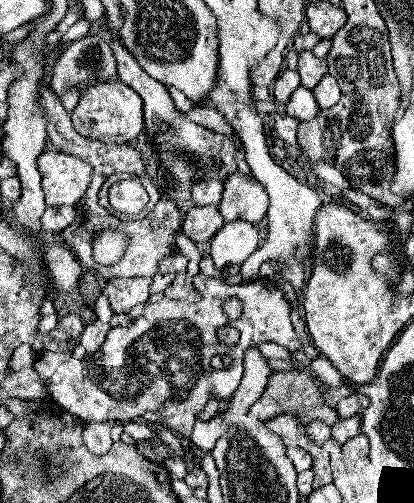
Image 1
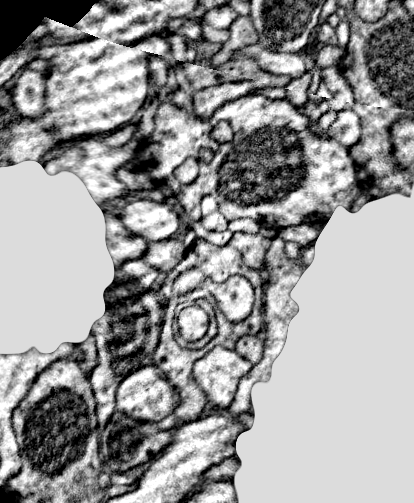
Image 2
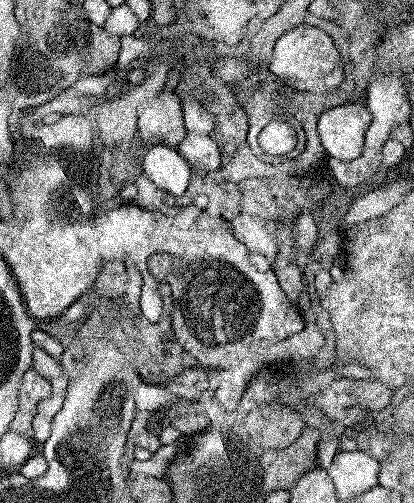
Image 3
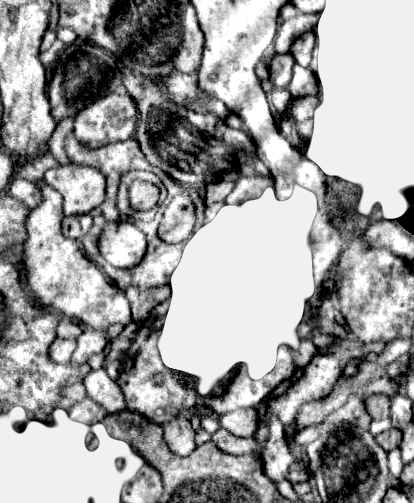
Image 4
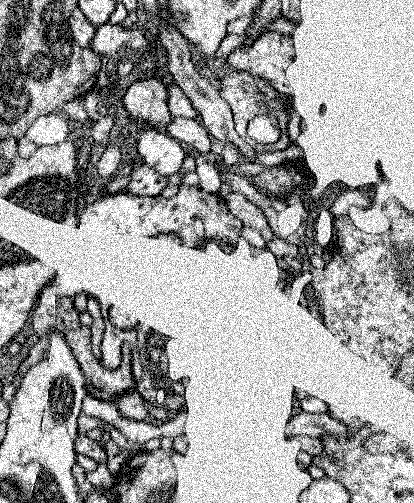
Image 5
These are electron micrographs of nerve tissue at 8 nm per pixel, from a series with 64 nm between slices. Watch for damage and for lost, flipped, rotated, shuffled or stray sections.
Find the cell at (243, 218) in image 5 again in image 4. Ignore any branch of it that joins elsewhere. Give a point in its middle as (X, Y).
(141, 302)

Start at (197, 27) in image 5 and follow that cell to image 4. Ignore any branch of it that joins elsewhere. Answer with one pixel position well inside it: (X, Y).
(154, 31)

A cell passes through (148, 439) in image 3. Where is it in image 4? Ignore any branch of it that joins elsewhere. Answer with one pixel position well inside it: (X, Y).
(298, 474)

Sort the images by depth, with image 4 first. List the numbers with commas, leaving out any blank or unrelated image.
4, 2, 1, 3, 5

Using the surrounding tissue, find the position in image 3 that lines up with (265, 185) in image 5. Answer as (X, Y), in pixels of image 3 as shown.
(274, 203)

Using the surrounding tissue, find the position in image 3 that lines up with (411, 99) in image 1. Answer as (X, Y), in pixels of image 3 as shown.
(10, 2)

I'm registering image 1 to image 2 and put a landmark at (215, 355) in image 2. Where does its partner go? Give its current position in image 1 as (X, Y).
(85, 187)

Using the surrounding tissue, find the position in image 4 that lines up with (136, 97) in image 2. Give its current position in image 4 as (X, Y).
(345, 304)

